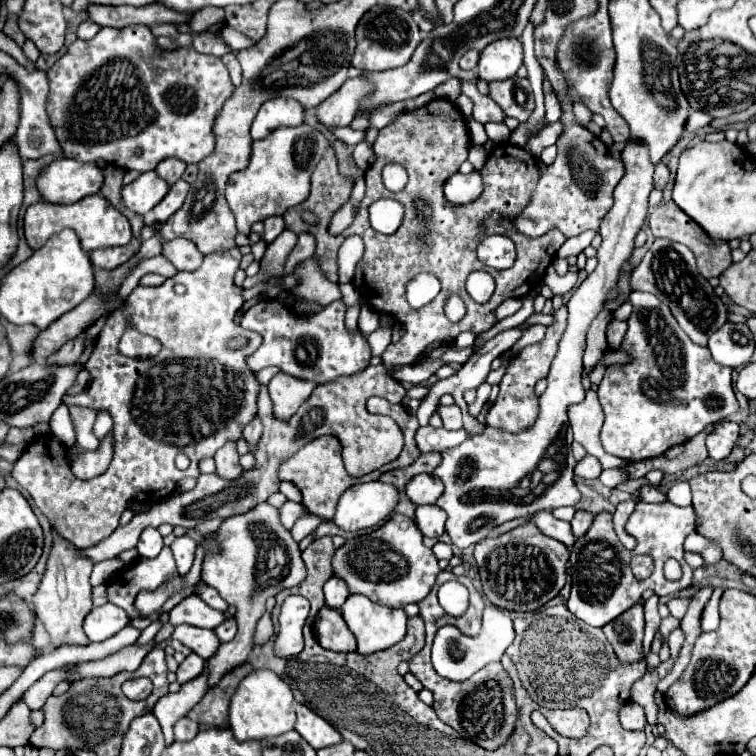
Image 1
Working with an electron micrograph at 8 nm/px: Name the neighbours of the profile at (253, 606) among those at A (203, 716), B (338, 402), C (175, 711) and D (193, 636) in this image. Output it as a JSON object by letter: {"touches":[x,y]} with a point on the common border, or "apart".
{"A":{"touches":[225,675]},"B":{"touches":[246,511]},"C":{"touches":[206,678]},"D":{"touches":[216,653]}}

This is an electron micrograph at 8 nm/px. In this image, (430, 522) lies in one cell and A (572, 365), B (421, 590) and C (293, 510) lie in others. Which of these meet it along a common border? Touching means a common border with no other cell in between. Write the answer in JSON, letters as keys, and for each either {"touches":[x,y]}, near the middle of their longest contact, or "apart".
{"A":{"touches":[445,513]},"B":{"touches":[418,528]},"C":"apart"}

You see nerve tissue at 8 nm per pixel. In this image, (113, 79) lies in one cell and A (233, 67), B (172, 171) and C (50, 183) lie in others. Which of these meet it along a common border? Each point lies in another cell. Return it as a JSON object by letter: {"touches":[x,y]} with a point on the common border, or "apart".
{"A":{"touches":[227,71]},"B":{"touches":[169,158]},"C":{"touches":[79,160]}}

